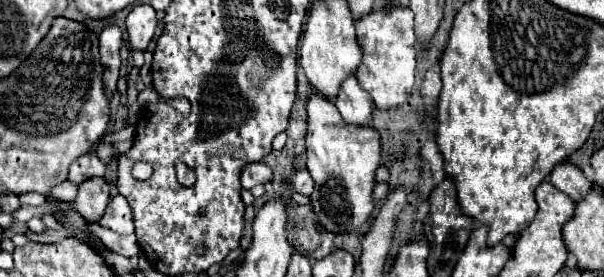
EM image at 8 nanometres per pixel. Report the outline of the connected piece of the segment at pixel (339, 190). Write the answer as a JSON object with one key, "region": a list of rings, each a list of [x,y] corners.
{"region":[[[316,90],[306,104],[306,122],[306,168],[314,178],[312,208],[328,232],[342,234],[356,230],[374,210],[372,190],[374,172],[380,166],[380,134],[370,124],[344,122],[334,102]]]}

